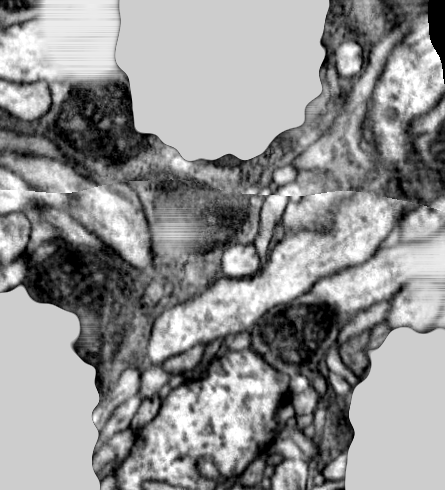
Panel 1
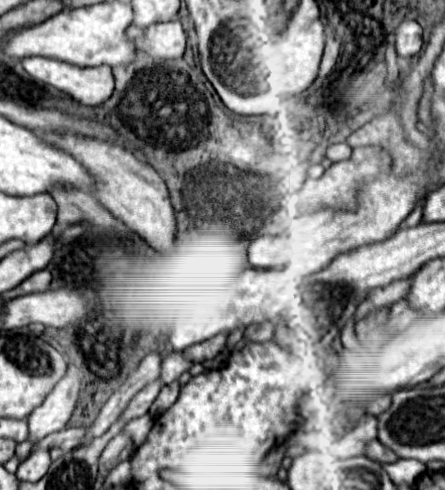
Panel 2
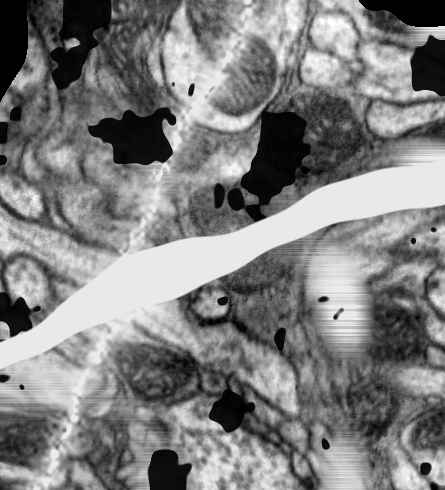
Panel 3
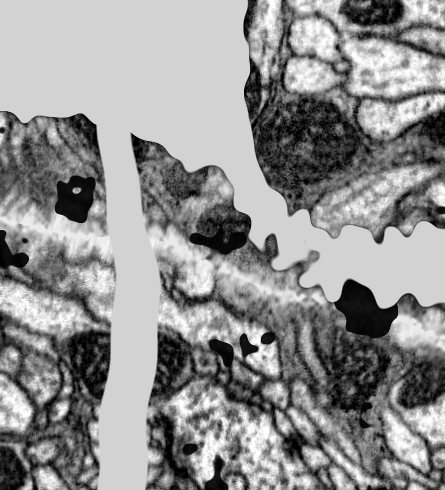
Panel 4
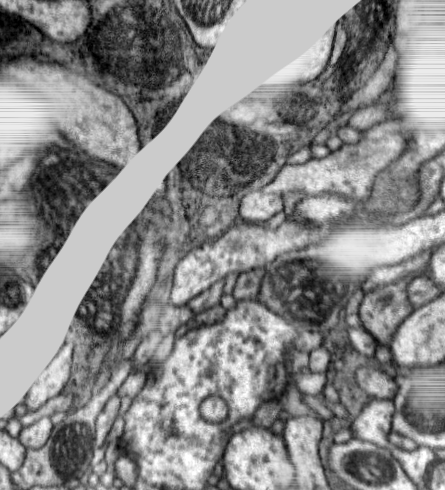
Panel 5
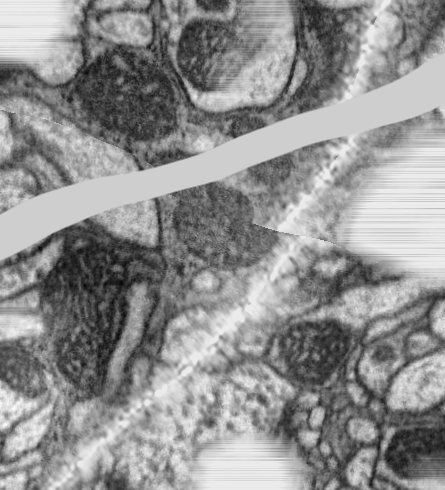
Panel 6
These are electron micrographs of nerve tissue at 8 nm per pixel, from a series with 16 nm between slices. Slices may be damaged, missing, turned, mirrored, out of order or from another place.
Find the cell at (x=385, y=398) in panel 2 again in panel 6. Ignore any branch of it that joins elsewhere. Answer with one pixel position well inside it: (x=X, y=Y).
(x=364, y=431)

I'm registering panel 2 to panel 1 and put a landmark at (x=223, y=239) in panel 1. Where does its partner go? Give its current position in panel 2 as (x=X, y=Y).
(x=250, y=230)

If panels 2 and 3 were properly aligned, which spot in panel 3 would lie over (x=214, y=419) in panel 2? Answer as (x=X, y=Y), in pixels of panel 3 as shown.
(x=251, y=482)

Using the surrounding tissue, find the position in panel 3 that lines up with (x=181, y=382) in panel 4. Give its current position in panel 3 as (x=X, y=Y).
(x=186, y=396)

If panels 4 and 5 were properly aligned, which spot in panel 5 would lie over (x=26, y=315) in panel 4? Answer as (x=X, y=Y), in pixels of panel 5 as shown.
(x=404, y=250)

